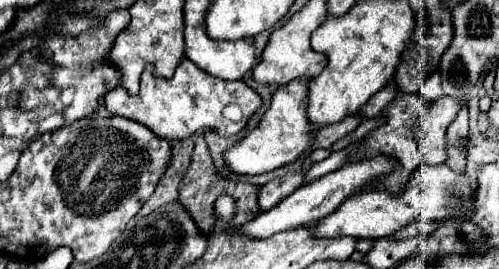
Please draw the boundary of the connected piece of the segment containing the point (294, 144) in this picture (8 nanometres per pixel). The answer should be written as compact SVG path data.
M292 81L288 85L276 87L272 95L272 103L266 109L264 117L260 119L258 127L244 135L240 141L234 143L234 147L226 149L222 153L222 159L230 173L234 175L260 175L274 169L280 169L284 165L294 163L298 157L302 157L310 143L312 143L312 123L306 117L306 105L308 105L308 85L306 81Z

